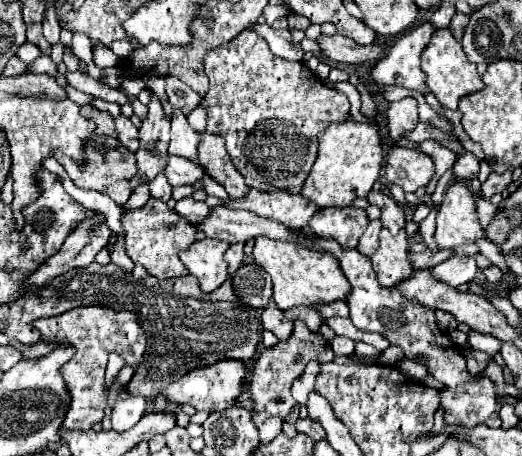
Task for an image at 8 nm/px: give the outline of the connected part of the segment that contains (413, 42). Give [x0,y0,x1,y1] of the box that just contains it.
[370,22,434,92]

